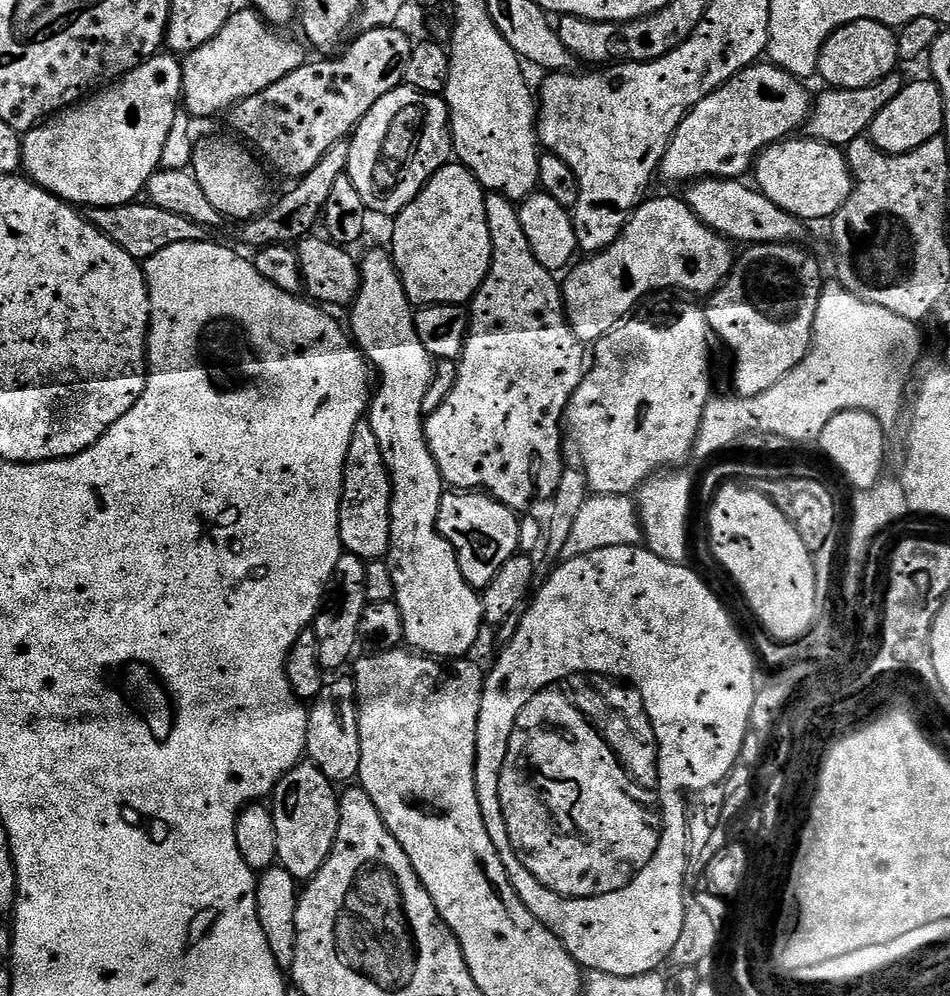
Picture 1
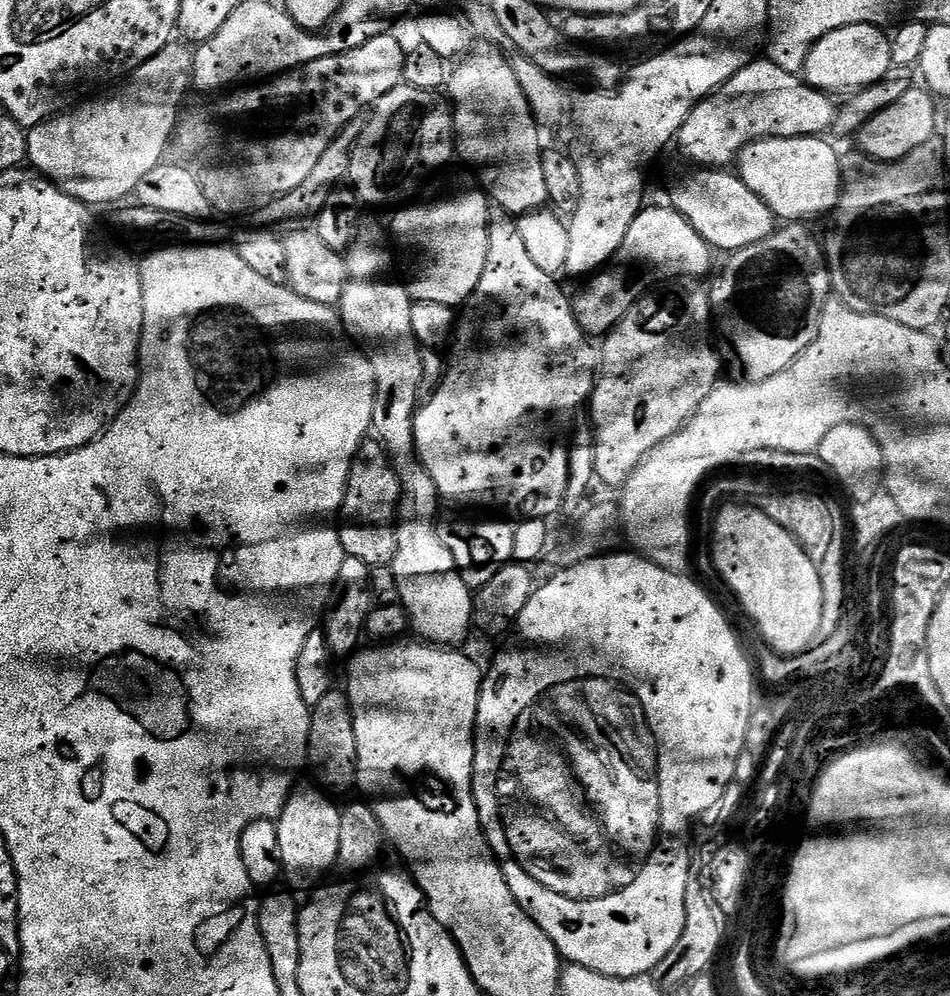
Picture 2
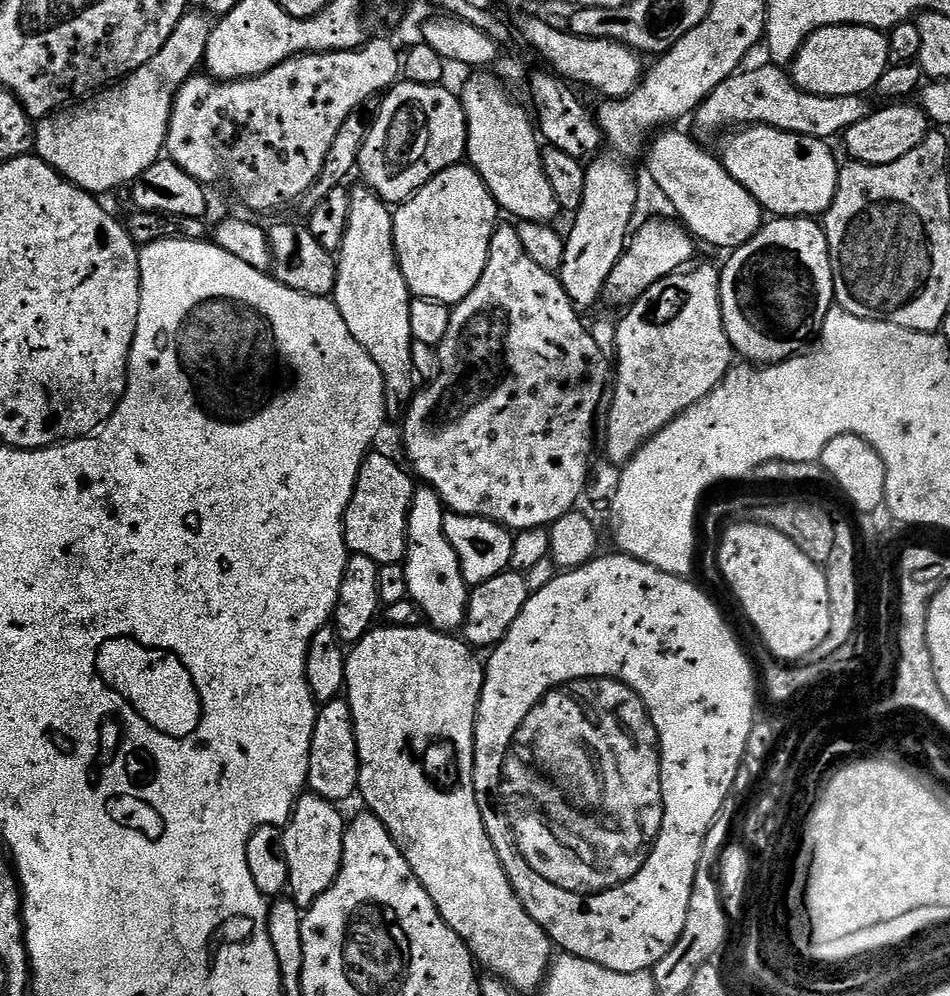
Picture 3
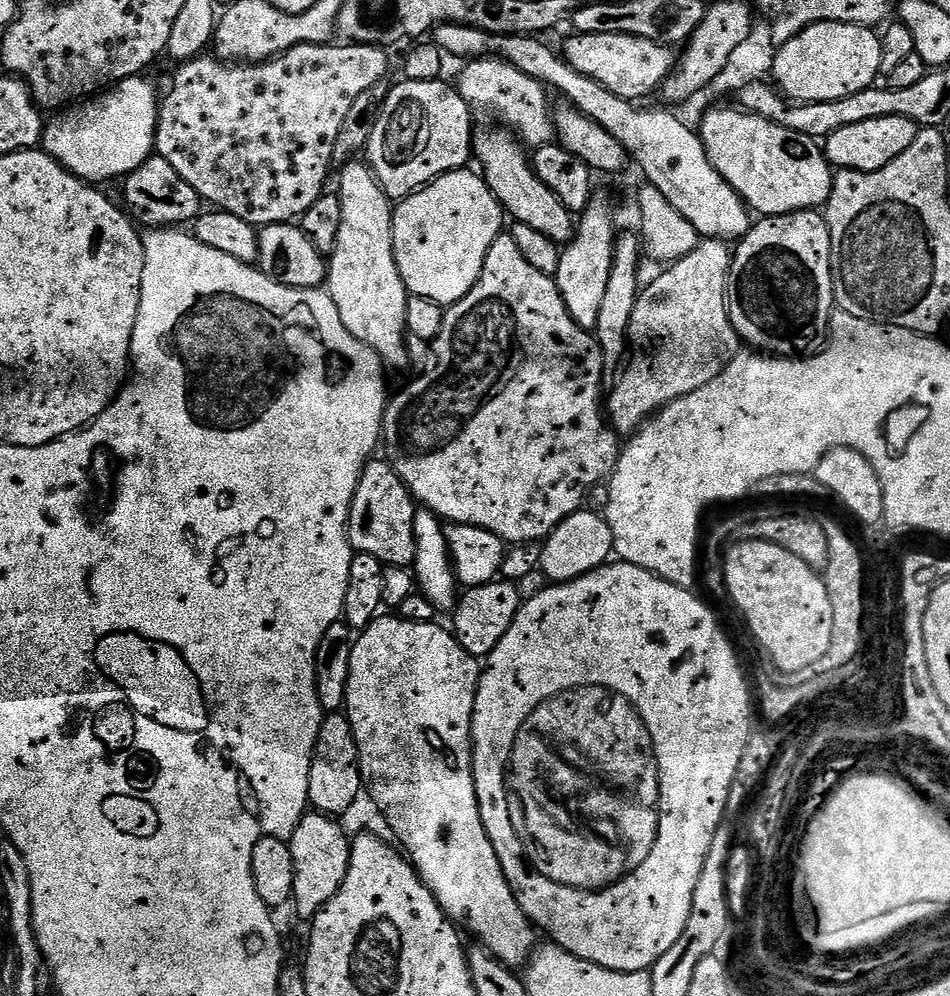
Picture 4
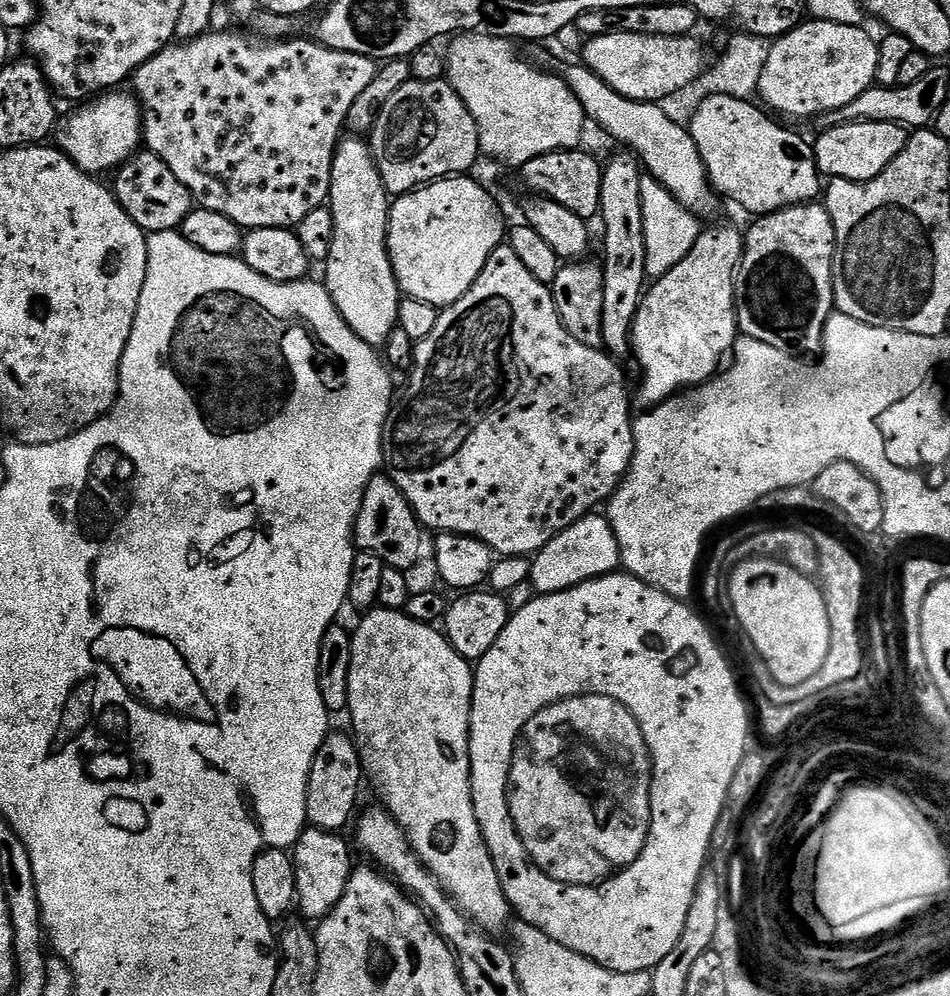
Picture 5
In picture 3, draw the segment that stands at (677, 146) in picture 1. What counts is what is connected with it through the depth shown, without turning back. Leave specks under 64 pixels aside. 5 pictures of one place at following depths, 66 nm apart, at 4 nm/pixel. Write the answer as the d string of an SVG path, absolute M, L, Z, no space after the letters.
M771 62L764 63L762 68L752 68L749 72L737 71L735 76L726 78L714 91L705 98L694 113L694 121L704 132L720 132L723 128L735 129L737 126L755 126L765 124L767 128L777 128L790 134L802 134L810 138L831 141L831 136L839 137L854 122L862 122L868 116L870 105L864 96L846 94L845 96L819 96L800 91L800 87L783 67Z

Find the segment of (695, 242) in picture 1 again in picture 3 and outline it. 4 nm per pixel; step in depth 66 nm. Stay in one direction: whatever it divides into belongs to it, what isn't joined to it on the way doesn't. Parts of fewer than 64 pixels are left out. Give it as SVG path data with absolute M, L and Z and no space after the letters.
M648 220L638 228L631 233L625 250L618 258L614 270L610 270L610 278L604 287L603 299L612 304L631 305L643 292L650 290L654 282L672 276L693 263L693 237L679 223L666 224L662 220Z

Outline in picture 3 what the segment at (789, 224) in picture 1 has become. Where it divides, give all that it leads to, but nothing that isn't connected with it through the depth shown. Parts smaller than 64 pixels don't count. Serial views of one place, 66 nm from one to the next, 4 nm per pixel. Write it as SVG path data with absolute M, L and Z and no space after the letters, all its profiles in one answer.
M676 130L661 131L661 136L657 135L651 141L646 152L648 172L652 175L657 190L672 203L673 210L680 215L679 223L697 241L705 240L716 248L728 248L727 250L742 247L762 227L760 203L742 185L734 182L734 178L717 157L715 160L686 133L672 131Z

